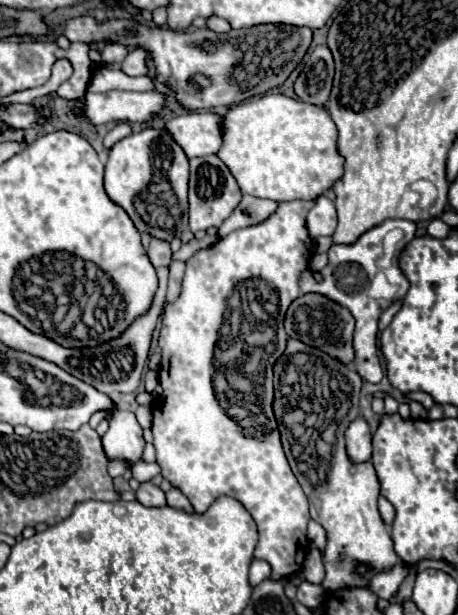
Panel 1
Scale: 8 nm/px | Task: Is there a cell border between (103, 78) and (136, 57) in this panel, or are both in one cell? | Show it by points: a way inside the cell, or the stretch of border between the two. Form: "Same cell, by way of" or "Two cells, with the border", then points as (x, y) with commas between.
Two cells, with the border (121, 70), (130, 77), (141, 77), (142, 75), (146, 76)

